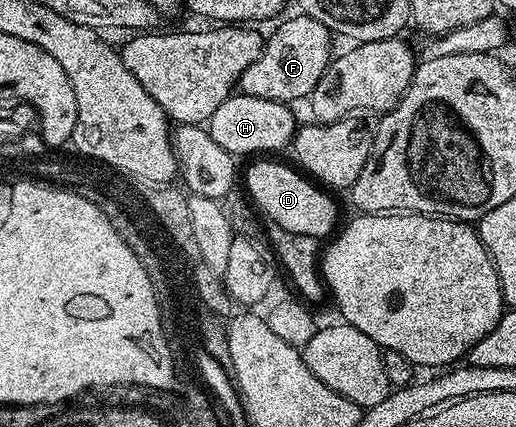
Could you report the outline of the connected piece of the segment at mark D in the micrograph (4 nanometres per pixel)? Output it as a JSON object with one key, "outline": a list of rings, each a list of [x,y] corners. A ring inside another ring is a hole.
{"outline":[[[268,160],[253,161],[256,163],[248,170],[248,194],[256,201],[255,209],[261,215],[264,213],[268,222],[282,224],[286,232],[302,232],[302,236],[327,239],[337,229],[333,195],[291,165],[288,167],[280,162],[264,161]]]}

